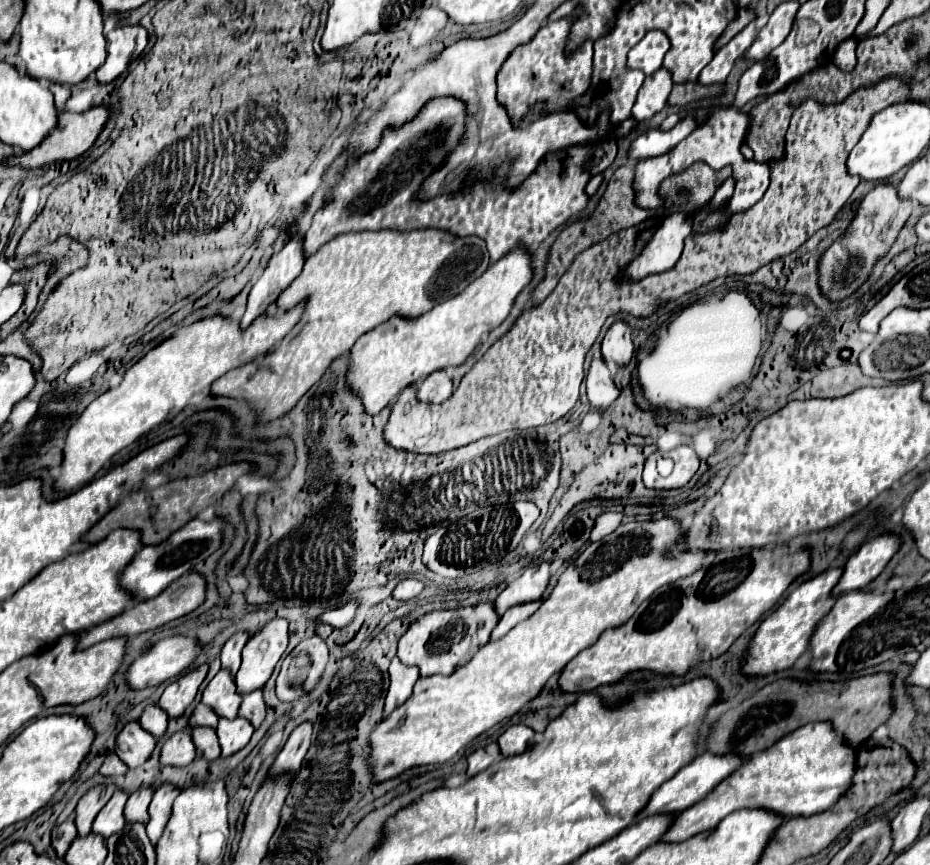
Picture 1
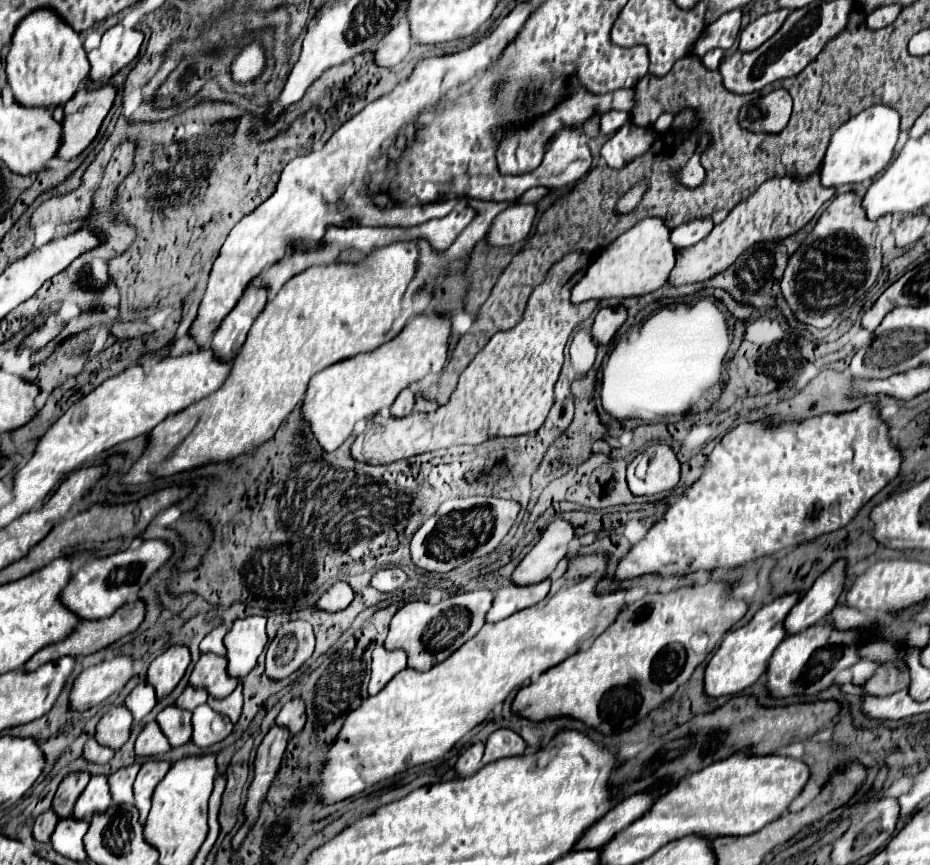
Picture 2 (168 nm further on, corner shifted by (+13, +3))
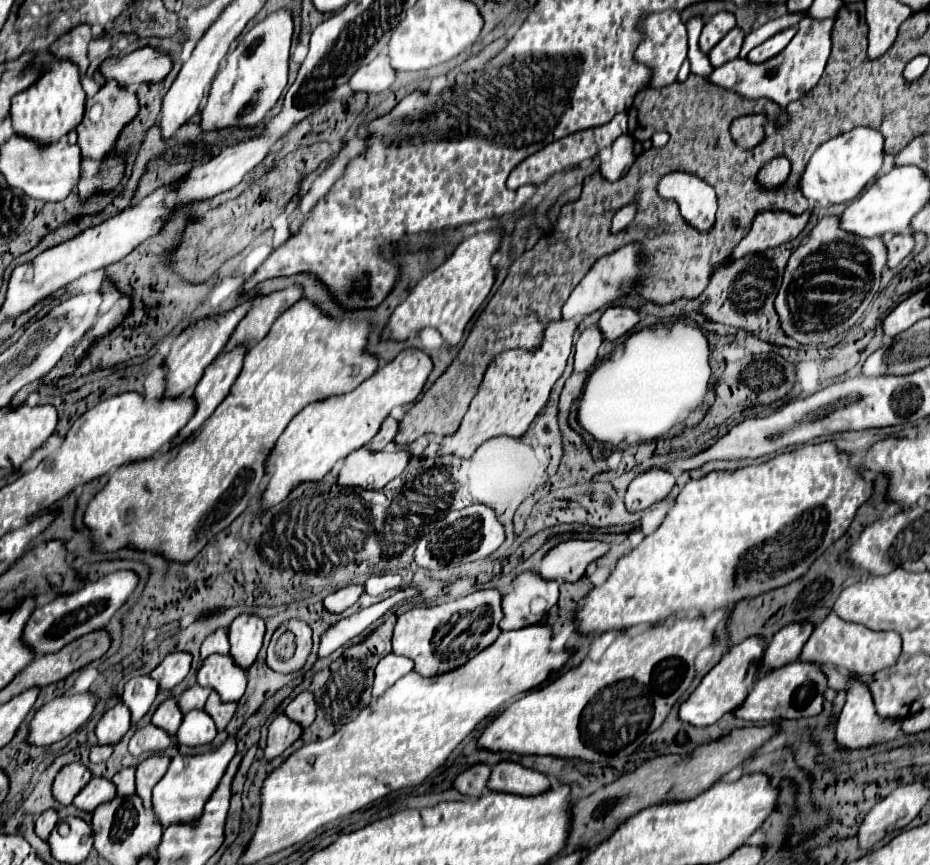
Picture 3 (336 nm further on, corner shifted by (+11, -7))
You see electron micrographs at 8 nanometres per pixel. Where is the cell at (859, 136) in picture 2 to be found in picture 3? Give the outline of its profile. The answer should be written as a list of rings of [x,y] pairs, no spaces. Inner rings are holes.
[[[853,128],[845,134],[839,134],[819,146],[811,160],[807,162],[799,190],[811,202],[821,204],[841,204],[851,202],[861,194],[861,190],[875,178],[883,164],[883,136],[871,128]]]

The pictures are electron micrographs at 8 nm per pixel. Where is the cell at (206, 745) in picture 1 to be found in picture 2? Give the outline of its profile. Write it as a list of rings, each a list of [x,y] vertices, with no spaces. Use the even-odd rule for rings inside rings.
[[[167,706],[159,716],[157,722],[167,736],[171,746],[185,746],[191,740],[193,726],[191,726],[191,714],[177,708],[177,706]]]

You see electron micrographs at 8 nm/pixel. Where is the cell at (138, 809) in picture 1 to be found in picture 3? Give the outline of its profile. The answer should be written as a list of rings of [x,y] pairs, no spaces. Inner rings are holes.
[[[123,768],[119,774],[113,776],[113,782],[117,786],[119,796],[131,796],[135,792],[135,768]]]

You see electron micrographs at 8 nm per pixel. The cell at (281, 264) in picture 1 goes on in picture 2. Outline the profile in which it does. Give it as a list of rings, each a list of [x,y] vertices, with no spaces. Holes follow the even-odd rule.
[[[253,280],[253,284],[249,284],[249,288],[245,290],[245,296],[241,296],[241,300],[237,302],[237,308],[233,308],[229,316],[225,316],[219,330],[213,334],[211,348],[221,360],[231,360],[235,352],[243,346],[247,332],[261,308],[265,306],[265,302],[267,288]]]

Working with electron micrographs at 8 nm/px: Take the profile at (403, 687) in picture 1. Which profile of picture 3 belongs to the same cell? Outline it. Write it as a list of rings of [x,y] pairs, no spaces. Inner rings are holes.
[[[387,654],[375,668],[375,682],[373,682],[373,696],[381,696],[387,688],[391,688],[401,676],[413,670],[413,662],[405,656]]]

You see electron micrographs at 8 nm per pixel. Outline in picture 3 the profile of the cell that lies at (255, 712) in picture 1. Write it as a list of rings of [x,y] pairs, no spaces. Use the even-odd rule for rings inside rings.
[[[215,692],[207,698],[207,714],[215,720],[217,730],[225,730],[225,726],[229,724],[229,720],[235,714],[235,708],[237,708],[235,702],[223,702],[219,698],[219,694],[215,694]]]

